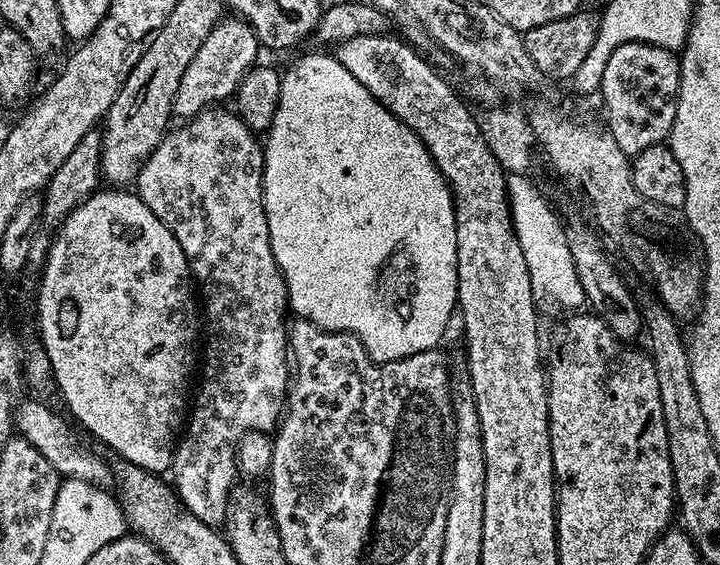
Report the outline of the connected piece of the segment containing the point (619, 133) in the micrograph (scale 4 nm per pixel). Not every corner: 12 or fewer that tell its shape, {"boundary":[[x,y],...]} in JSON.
{"boundary":[[619,46],[598,91],[631,158],[672,135],[680,57]]}

